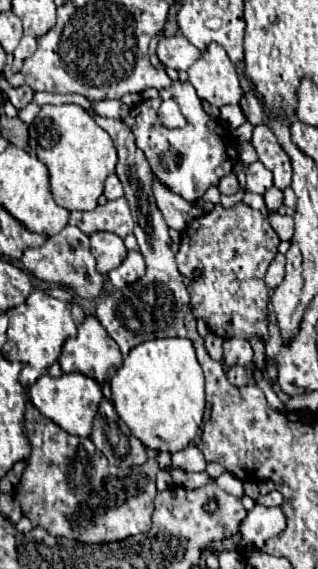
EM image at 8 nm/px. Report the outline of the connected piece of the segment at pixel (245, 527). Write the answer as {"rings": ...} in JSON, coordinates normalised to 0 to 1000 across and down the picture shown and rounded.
{"rings":[[[802,886],[796,896],[777,900],[764,917],[752,921],[752,970],[789,970],[821,967],[840,953],[840,946],[858,946],[884,938],[903,924],[896,903],[877,889],[840,893],[821,886]]]}

